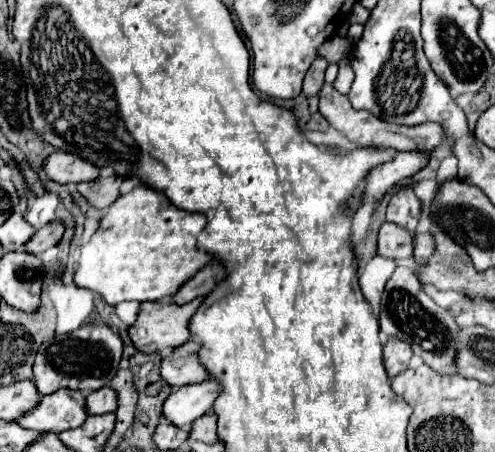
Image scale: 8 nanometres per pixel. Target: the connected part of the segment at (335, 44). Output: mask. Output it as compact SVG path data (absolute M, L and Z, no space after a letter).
M336 37L336 39L324 41L324 45L318 47L316 55L322 57L322 59L326 59L328 63L338 63L342 57L348 55L348 51L350 51L350 43L346 39Z

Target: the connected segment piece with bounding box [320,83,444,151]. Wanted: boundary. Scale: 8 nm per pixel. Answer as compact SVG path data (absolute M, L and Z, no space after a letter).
M324 85L320 93L320 113L328 119L332 127L336 127L340 133L344 133L356 147L372 147L372 145L382 145L384 149L398 149L398 151L410 151L410 149L426 149L432 151L436 149L442 139L444 139L444 129L436 123L424 123L416 127L406 127L406 125L396 125L396 123L386 123L378 117L374 117L368 111L356 111L352 109L350 101L346 95L338 93L332 85Z

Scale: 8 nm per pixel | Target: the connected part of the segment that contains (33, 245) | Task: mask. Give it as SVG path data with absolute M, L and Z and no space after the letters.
M52 221L48 225L44 225L42 229L36 231L36 235L30 239L30 243L26 245L26 251L32 255L40 255L44 253L48 247L56 245L62 239L64 233L64 223L60 221Z

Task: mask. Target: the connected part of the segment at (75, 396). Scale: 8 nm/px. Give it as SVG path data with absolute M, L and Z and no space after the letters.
M60 389L56 393L44 395L40 405L28 413L28 417L20 417L18 425L36 431L62 433L66 429L80 427L88 419L86 397L80 391Z

